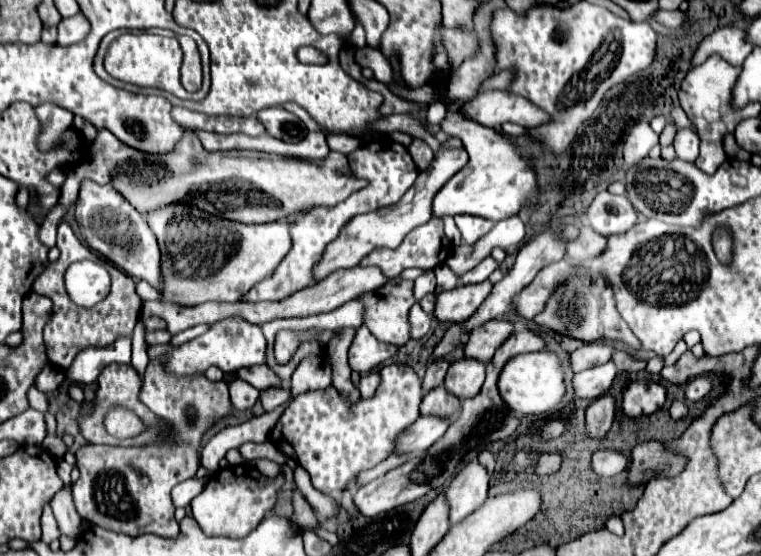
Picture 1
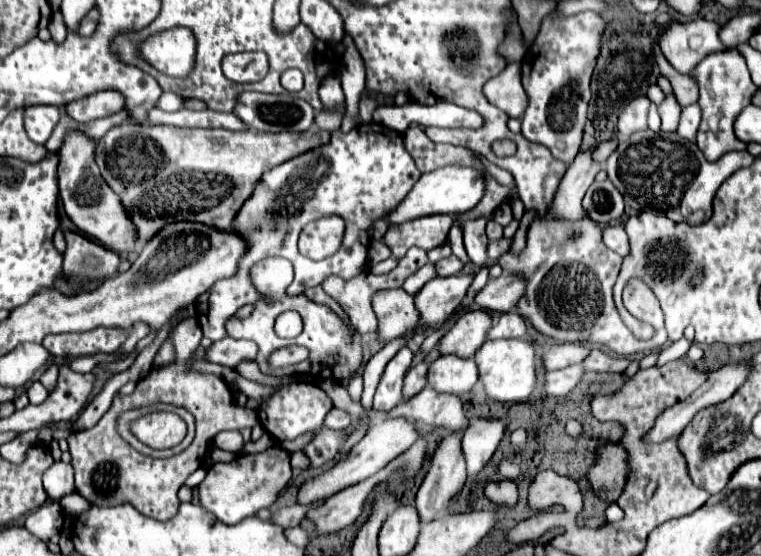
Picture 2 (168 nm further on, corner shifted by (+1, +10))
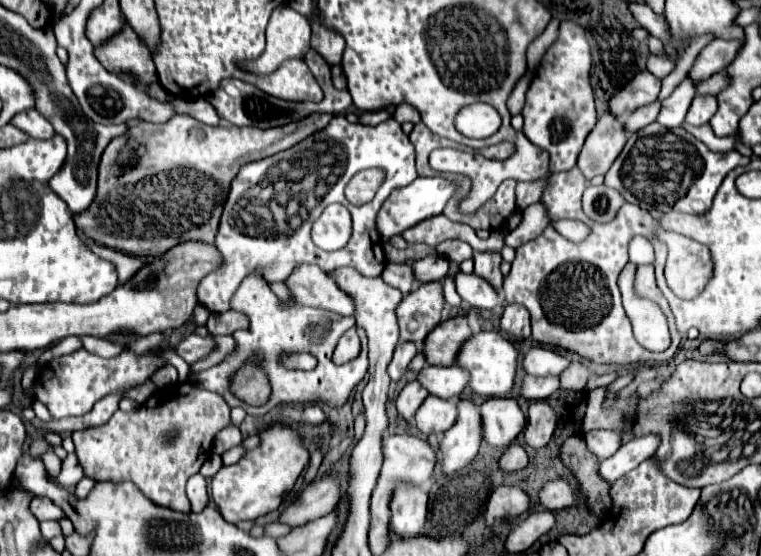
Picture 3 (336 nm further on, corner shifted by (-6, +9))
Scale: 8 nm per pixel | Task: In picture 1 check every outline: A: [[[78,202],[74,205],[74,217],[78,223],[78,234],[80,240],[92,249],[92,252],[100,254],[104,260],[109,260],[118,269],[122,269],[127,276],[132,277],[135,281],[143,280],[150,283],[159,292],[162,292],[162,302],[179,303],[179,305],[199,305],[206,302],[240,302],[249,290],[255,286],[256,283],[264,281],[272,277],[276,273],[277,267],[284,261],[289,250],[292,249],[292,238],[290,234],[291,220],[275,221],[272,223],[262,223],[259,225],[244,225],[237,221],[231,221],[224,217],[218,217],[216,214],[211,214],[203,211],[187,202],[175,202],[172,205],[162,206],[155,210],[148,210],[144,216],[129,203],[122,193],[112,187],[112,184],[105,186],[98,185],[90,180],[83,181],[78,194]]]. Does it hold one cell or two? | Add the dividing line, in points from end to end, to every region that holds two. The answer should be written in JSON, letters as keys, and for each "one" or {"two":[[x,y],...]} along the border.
{"A":{"two":[[144,216],[144,220],[159,245],[161,273],[163,275],[162,291]]}}

